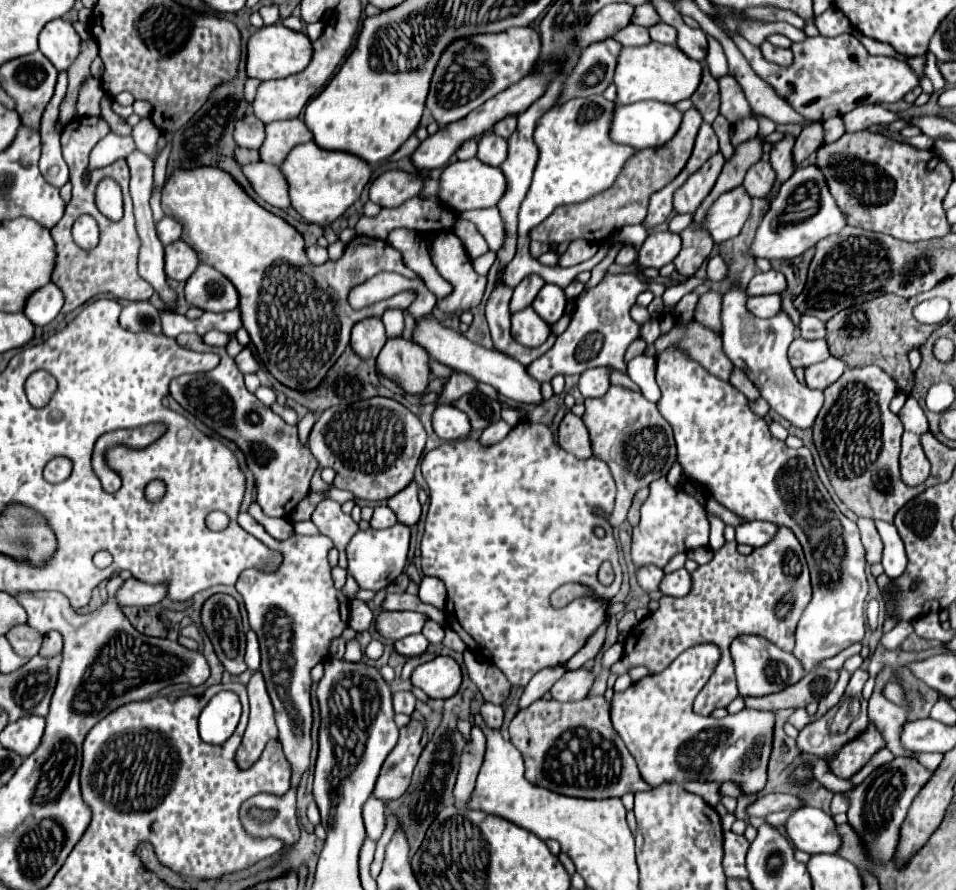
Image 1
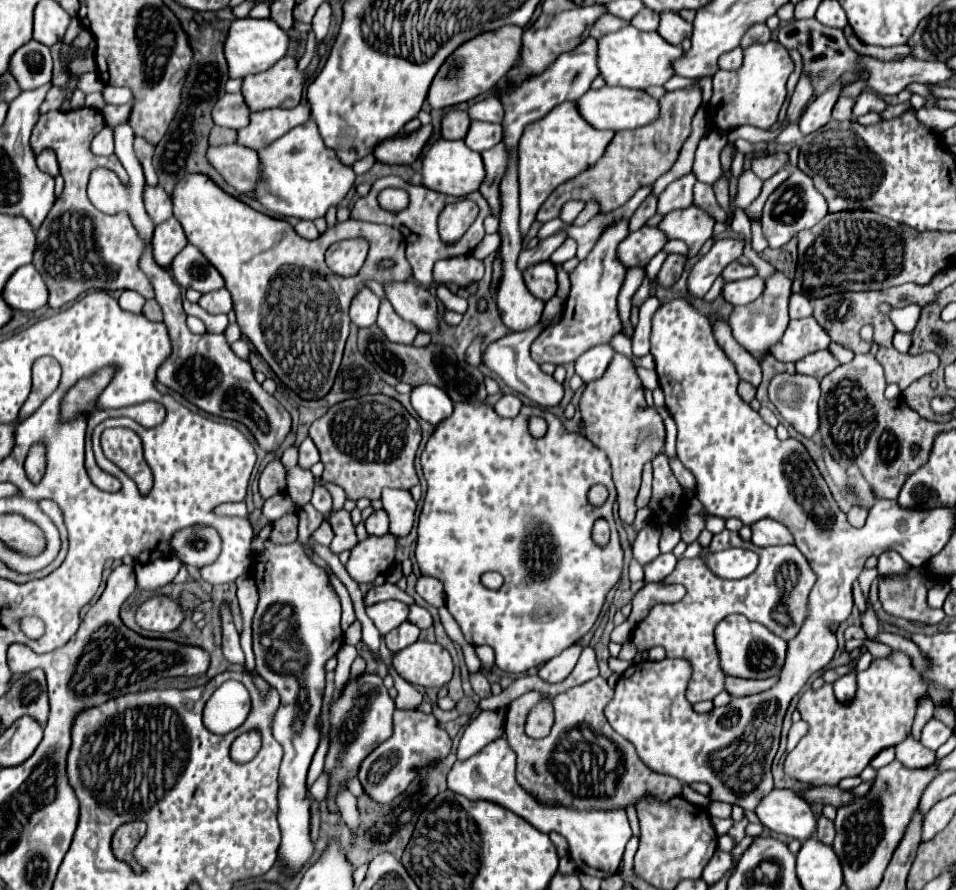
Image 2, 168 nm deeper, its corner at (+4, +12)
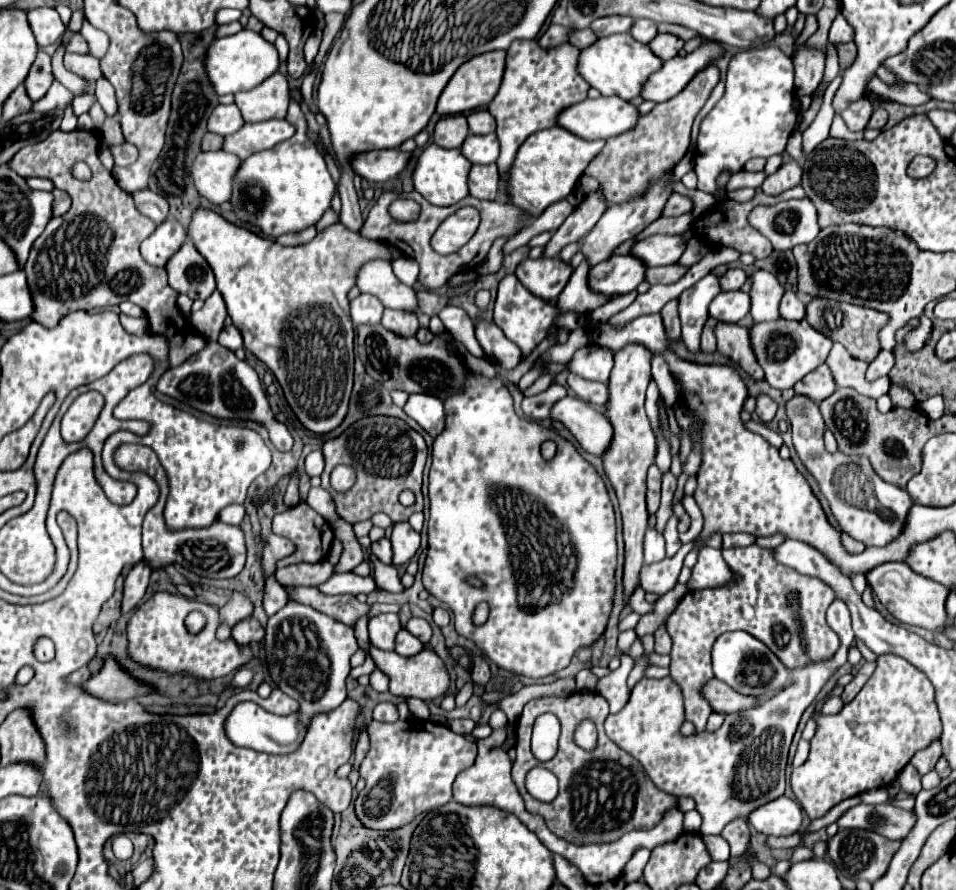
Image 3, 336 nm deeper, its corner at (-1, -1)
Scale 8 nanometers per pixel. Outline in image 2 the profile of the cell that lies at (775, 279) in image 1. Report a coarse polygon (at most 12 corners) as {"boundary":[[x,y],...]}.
{"boundary":[[732,261],[722,277],[726,281],[740,281],[756,275],[754,265]]}

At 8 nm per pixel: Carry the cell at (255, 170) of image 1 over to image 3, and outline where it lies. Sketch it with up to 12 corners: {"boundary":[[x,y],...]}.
{"boundary":[[199,152],[191,166],[197,192],[213,204],[231,198],[241,160]]}

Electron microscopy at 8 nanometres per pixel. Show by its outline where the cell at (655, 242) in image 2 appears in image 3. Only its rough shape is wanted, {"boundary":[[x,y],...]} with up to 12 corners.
{"boundary":[[633,256],[593,266],[587,286],[599,294],[627,294],[643,282]]}

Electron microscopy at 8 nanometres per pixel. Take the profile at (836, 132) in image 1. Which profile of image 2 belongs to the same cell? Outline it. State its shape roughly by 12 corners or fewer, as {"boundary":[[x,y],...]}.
{"boundary":[[838,99],[832,109],[834,121],[852,117],[854,99]]}

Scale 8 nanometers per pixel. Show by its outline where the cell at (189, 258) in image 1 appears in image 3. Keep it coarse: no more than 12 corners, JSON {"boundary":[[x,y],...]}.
{"boundary":[[167,218],[141,242],[141,256],[163,266],[187,234]]}

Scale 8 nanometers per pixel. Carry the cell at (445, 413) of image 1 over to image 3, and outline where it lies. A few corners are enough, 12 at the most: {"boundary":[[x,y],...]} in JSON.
{"boundary":[[409,394],[403,406],[433,438],[445,426],[443,402]]}

